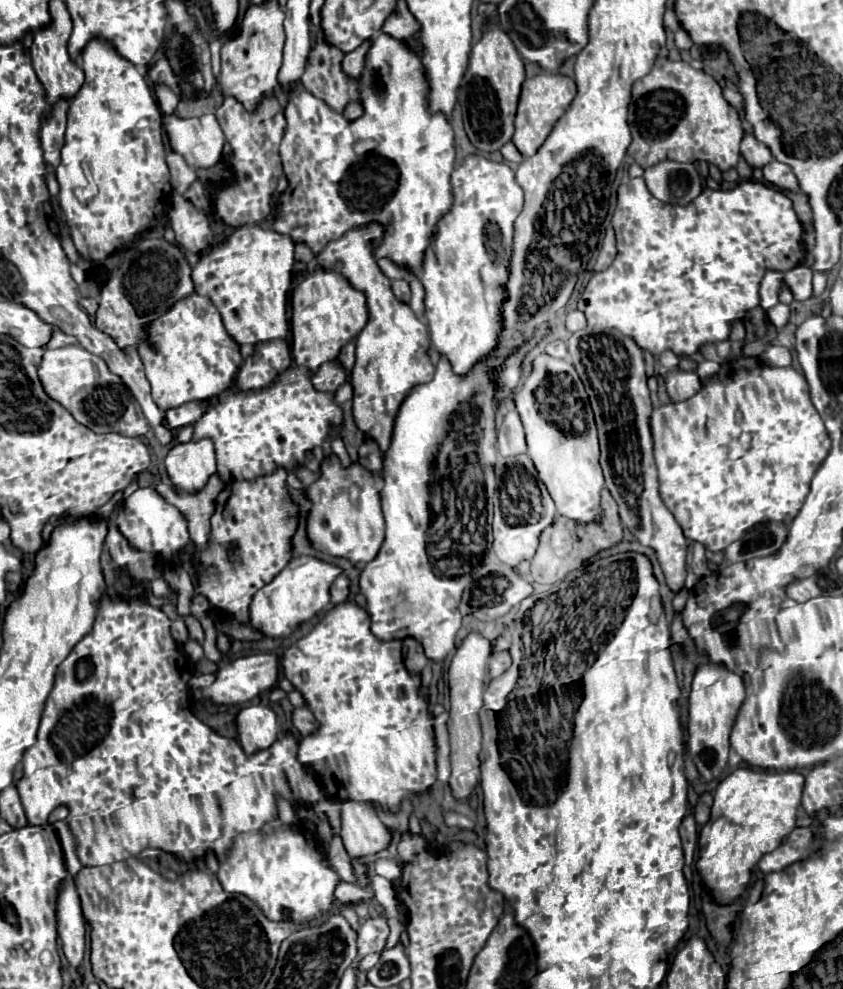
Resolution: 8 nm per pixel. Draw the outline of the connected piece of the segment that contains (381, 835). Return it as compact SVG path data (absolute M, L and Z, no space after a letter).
M342 802L342 830L344 848L350 858L372 856L392 842L392 830L386 828L372 804Z

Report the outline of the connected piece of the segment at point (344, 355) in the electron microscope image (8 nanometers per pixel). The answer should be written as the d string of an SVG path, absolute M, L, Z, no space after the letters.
M348 342L344 348L342 348L342 352L340 352L340 356L338 356L338 360L340 360L340 364L350 372L352 370L352 366L354 366L354 356L356 354L356 344L354 342Z

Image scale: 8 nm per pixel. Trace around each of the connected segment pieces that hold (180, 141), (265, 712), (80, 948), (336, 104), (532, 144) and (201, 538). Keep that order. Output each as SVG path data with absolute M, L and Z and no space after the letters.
M214 114L200 118L164 118L170 146L180 152L192 168L212 168L222 160L226 136Z
M252 704L242 708L236 716L238 740L246 754L270 748L278 738L278 720L274 710L262 704Z
M66 876L62 882L56 906L56 924L58 936L62 940L62 950L70 966L78 970L84 956L84 916L72 876Z
M318 28L316 46L310 50L306 70L304 70L302 78L300 78L300 82L304 84L304 88L310 94L314 94L316 98L324 100L336 112L342 112L350 102L360 102L360 82L356 78L350 78L342 70L342 58L344 58L344 52L340 48L328 44L326 38L324 38L324 32Z
M544 72L534 78L528 78L522 84L522 96L520 96L518 114L516 114L516 132L512 138L514 146L520 150L522 156L534 156L538 152L538 148L544 144L544 140L552 132L558 118L568 110L574 96L576 96L574 80L562 74Z
M214 474L206 488L202 488L202 492L196 494L178 494L170 484L162 482L156 484L156 490L160 492L160 496L174 504L186 518L188 522L188 530L190 530L190 538L196 544L198 550L202 550L208 542L210 536L210 516L214 514L216 508L216 496L220 494L220 490L224 488L224 484L220 482L220 478Z

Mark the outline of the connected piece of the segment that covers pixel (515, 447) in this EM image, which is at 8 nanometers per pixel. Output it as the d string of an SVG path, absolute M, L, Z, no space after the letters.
M508 412L498 430L498 450L502 456L518 456L526 452L524 426L518 412Z

